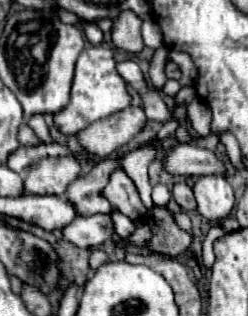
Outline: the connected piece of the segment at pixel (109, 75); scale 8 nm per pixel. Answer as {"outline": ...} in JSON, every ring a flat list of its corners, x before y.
{"outline":[[88,46,82,50,82,54,78,56,78,62,76,62,70,104,62,112,54,114,54,122,62,134,78,134,92,122,106,118,126,106,130,106,130,94,128,94,126,82,116,72,114,54,102,46]]}

